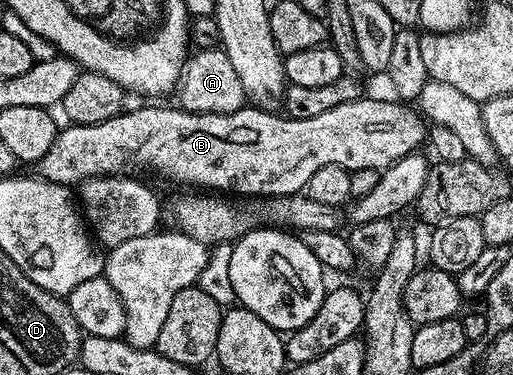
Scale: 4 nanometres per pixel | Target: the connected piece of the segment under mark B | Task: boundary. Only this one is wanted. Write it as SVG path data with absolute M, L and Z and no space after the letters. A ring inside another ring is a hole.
M361 97L357 101L349 101L345 105L337 105L337 109L329 109L329 113L320 113L318 117L305 117L304 119L288 119L286 114L272 113L270 111L262 111L259 107L244 105L239 111L233 113L221 113L220 115L199 115L195 111L185 111L178 106L172 107L145 107L134 110L132 112L123 112L122 115L113 117L109 121L101 121L97 125L85 125L77 127L67 125L60 130L59 135L53 141L53 145L49 145L49 153L45 153L45 157L41 157L37 164L38 178L48 179L50 183L62 183L64 185L78 185L85 182L86 179L92 179L98 175L122 175L128 169L130 163L140 163L143 167L152 167L159 175L168 175L171 179L176 179L179 183L196 183L196 188L210 189L215 193L227 193L223 191L236 191L239 195L263 195L259 197L274 197L277 195L298 195L307 186L307 182L313 177L313 173L317 173L317 169L323 168L325 165L332 163L333 165L341 165L346 171L356 171L364 167L365 169L382 169L393 165L401 157L416 154L420 150L419 147L425 143L425 127L423 131L424 120L421 118L418 110L412 109L410 106L404 105L402 102L394 101L390 103L387 99L367 99Z

